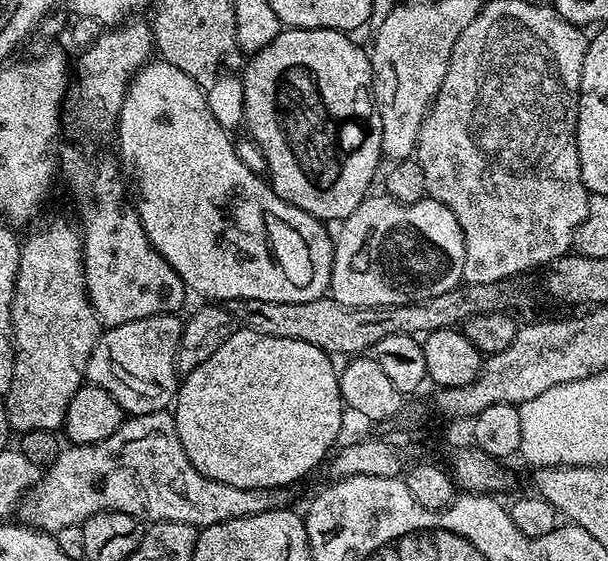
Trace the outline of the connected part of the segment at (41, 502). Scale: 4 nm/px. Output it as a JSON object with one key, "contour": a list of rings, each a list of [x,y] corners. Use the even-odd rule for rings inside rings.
{"contour":[[[165,410],[128,416],[124,424],[114,430],[110,438],[102,438],[102,442],[65,447],[59,458],[37,480],[36,485],[24,494],[18,505],[18,520],[21,525],[55,534],[66,526],[83,525],[85,520],[99,512],[121,512],[130,514],[141,522],[182,522],[199,530],[218,522],[230,522],[234,518],[246,518],[289,507],[293,503],[292,491],[291,487],[239,488],[206,478],[196,469],[194,462],[186,458],[186,450],[182,450],[182,442],[178,438],[175,415]]]}

